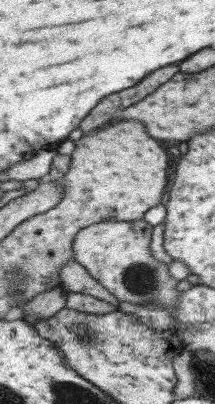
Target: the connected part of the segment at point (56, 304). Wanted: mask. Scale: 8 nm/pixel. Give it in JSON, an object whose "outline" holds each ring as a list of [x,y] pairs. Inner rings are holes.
{"outline":[[[59,286],[33,297],[33,300],[22,306],[23,319],[34,325],[39,319],[49,318],[57,314],[57,312],[67,308],[69,294],[70,291],[67,288],[63,289]]]}

